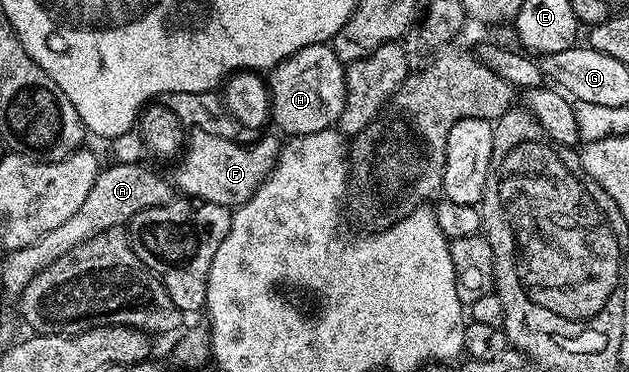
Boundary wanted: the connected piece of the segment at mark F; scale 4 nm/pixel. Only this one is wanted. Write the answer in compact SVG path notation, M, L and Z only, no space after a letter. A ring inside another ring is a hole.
M192 132L184 152L185 160L177 171L175 187L178 192L186 191L186 196L202 203L218 203L221 207L236 209L252 197L259 185L272 171L283 146L276 134L244 147L241 141L211 137L211 133Z

